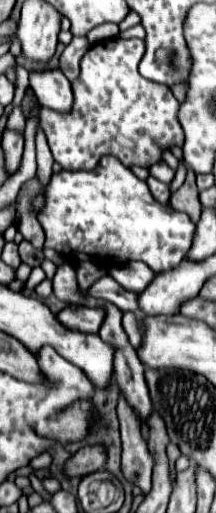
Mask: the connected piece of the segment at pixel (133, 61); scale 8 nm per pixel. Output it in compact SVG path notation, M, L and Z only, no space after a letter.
M113 37L107 41L99 41L89 47L89 51L81 59L81 73L73 81L73 107L69 113L61 113L49 107L41 109L41 127L47 135L53 159L63 169L93 169L99 163L99 157L113 155L117 157L125 167L145 167L149 169L153 163L161 161L163 151L171 147L183 145L183 129L177 121L179 101L173 97L171 89L167 85L151 83L149 79L143 79L139 75L139 61L145 53L145 41L143 39L123 39Z

